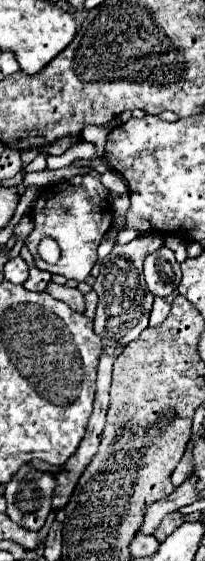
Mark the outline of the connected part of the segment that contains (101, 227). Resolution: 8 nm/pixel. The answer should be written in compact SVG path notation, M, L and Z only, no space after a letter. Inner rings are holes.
M89 172L85 176L75 176L71 180L65 180L61 184L45 186L39 192L39 198L33 206L33 220L35 220L35 230L27 238L27 248L31 250L35 258L35 266L39 270L47 270L51 274L59 274L65 278L73 278L77 282L83 282L89 274L91 268L97 262L97 248L109 228L113 226L113 210L107 200L109 190L101 184L99 172ZM43 236L51 236L57 240L61 248L61 260L57 264L47 264L41 260L37 254L37 246Z

